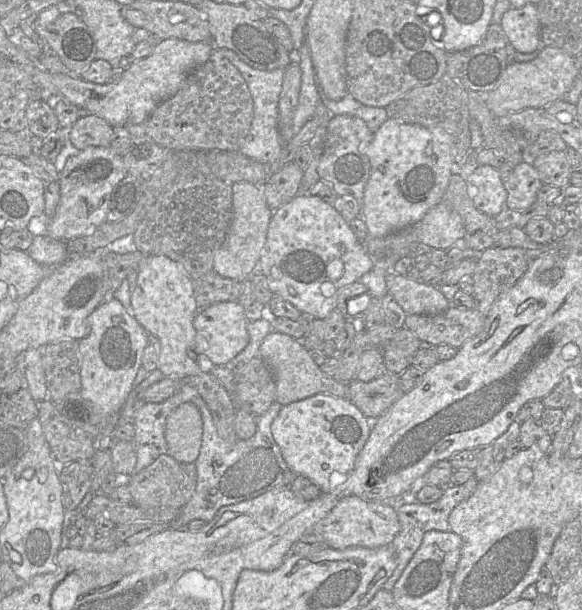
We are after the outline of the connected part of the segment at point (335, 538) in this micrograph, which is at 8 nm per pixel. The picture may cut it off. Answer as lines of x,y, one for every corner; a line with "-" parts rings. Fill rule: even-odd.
349,495
342,497
331,511
314,525
310,533
322,538
330,548
342,550
354,546
375,549
389,545
398,531
399,521
390,501
370,502

